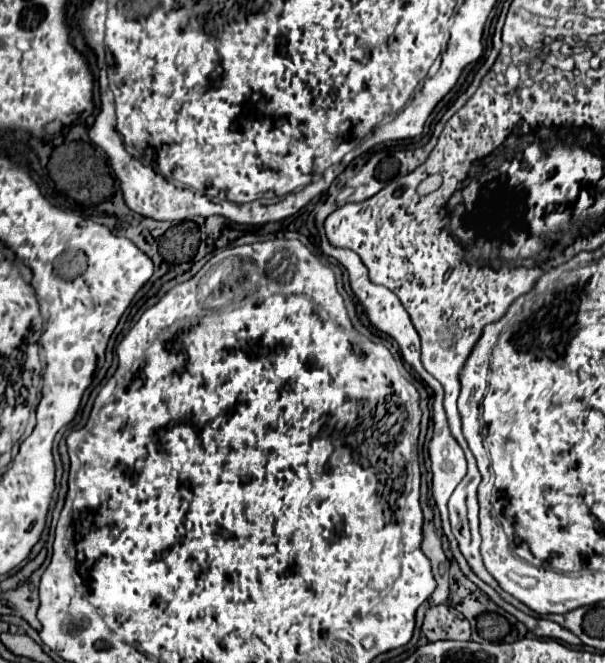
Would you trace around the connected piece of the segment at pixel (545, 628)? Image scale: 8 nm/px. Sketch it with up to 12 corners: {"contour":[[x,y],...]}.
{"contour":[[505,607],[537,637],[579,645],[565,627],[531,617],[517,607]]}

